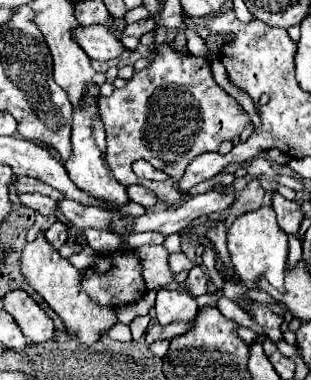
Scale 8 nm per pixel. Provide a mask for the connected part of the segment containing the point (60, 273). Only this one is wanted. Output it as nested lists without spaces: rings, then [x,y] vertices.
[[[39,236],[35,242],[25,244],[23,256],[21,256],[21,272],[25,280],[31,284],[35,292],[53,308],[53,312],[63,320],[67,334],[71,334],[79,344],[93,346],[95,342],[101,340],[103,332],[113,328],[117,324],[117,314],[113,308],[101,308],[99,304],[93,304],[89,296],[85,296],[79,290],[79,280],[81,280],[81,270],[73,268],[67,258],[63,258],[58,250],[49,248],[43,236]]]

